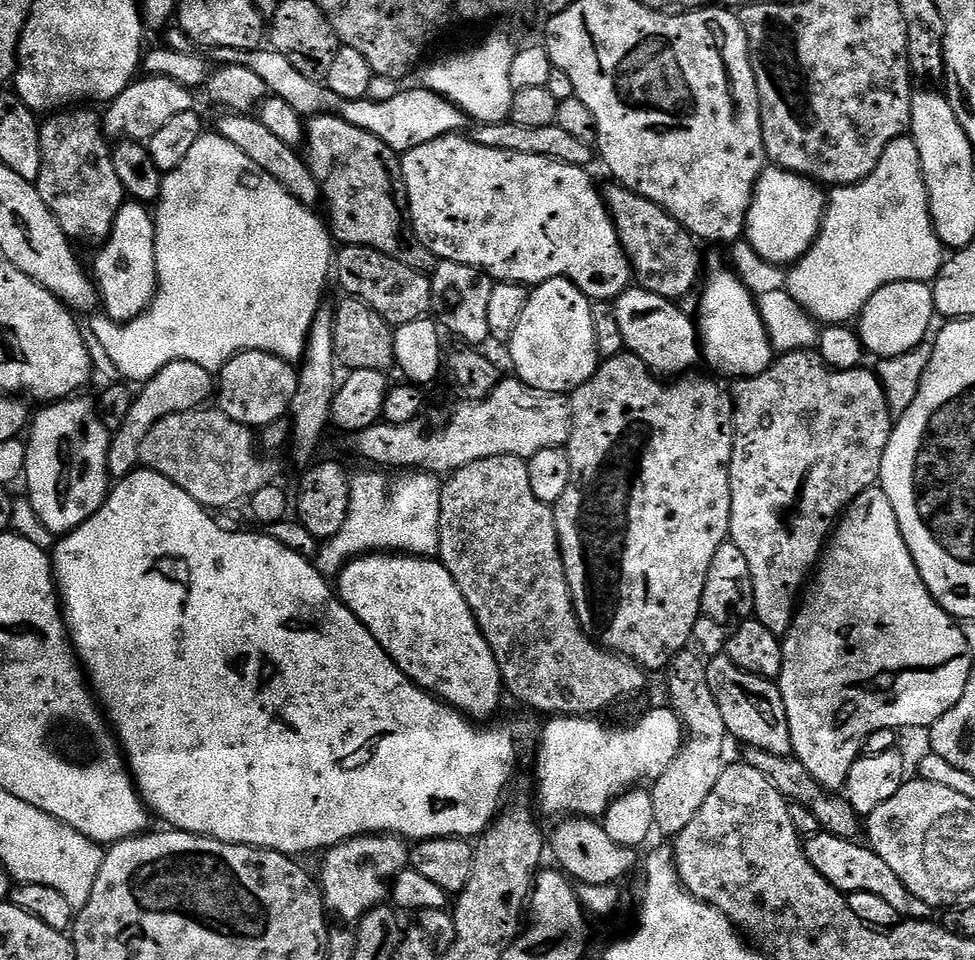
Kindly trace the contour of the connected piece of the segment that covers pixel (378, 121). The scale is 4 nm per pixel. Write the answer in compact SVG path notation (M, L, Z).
M214 47L209 51L208 58L217 67L238 65L253 70L254 74L258 74L258 78L266 84L271 95L289 103L302 118L338 116L350 125L374 134L397 154L406 153L415 146L424 145L439 137L465 131L464 128L470 124L470 118L460 108L423 86L410 90L401 89L401 92L388 102L374 103L367 98L350 100L338 97L338 94L330 90L326 84L299 74L282 54L278 54L271 48L244 51L233 47Z

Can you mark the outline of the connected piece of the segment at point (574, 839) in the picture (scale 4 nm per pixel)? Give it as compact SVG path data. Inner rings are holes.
M568 818L556 828L556 833L550 836L550 852L556 855L561 869L573 881L581 880L584 884L616 884L636 864L635 847L624 847L616 844L606 834L603 823L592 818Z

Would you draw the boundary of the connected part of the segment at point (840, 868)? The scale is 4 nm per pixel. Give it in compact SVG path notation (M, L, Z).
M823 830L803 841L804 853L810 866L814 866L814 870L818 870L818 874L822 874L822 878L826 878L830 886L834 886L838 891L845 894L849 892L878 894L878 898L886 898L886 902L894 906L897 917L904 920L927 920L933 915L934 909L926 902L922 902L918 894L910 894L902 878L898 878L898 874L894 874L894 870L890 870L890 866L882 862L880 855L871 846L856 843L855 839L847 840L841 836L832 836Z

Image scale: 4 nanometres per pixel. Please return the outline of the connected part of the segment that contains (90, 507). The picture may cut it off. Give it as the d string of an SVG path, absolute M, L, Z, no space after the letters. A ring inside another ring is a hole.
M77 394L66 400L49 403L40 413L35 413L26 436L26 447L22 457L22 480L28 483L26 498L34 506L34 514L42 518L42 526L52 532L53 537L67 536L82 526L104 505L110 491L108 474L108 427L100 421L95 399L87 400L84 394Z

